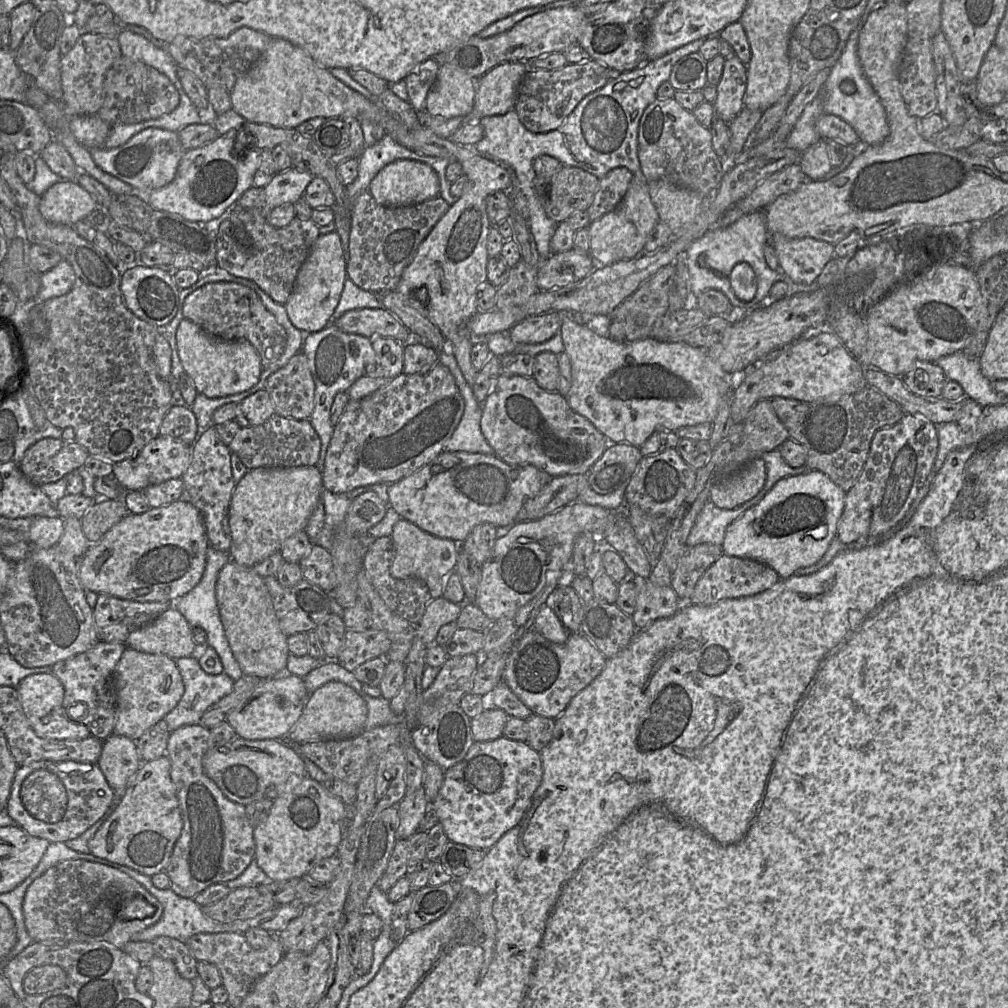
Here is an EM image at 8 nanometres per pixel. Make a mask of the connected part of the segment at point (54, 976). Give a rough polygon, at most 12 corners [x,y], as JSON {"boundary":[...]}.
{"boundary":[[56,965],[30,970],[24,992],[43,995],[65,986],[66,972]]}

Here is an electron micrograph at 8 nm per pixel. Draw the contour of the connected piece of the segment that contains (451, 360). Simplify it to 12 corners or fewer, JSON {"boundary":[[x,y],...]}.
{"boundary":[[449,350],[438,362],[450,370],[465,401],[443,451],[494,455],[481,432],[482,404]]}

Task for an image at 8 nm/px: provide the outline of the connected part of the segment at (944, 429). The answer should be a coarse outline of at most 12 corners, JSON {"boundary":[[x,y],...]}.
{"boundary":[[956,422],[935,424],[938,451],[929,487],[954,450],[981,441],[981,426],[962,431]]}

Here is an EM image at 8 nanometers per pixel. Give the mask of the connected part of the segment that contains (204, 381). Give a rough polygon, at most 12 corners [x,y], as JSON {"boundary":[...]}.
{"boundary":[[176,331],[185,373],[208,398],[254,387],[261,358],[246,339]]}

